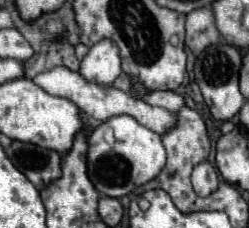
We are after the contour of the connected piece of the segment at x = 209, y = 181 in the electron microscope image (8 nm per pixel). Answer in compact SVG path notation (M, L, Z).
M202 161L202 163L198 163L194 167L194 171L192 171L192 187L200 197L208 197L210 193L214 193L218 189L218 183L220 183L218 173L208 161Z

